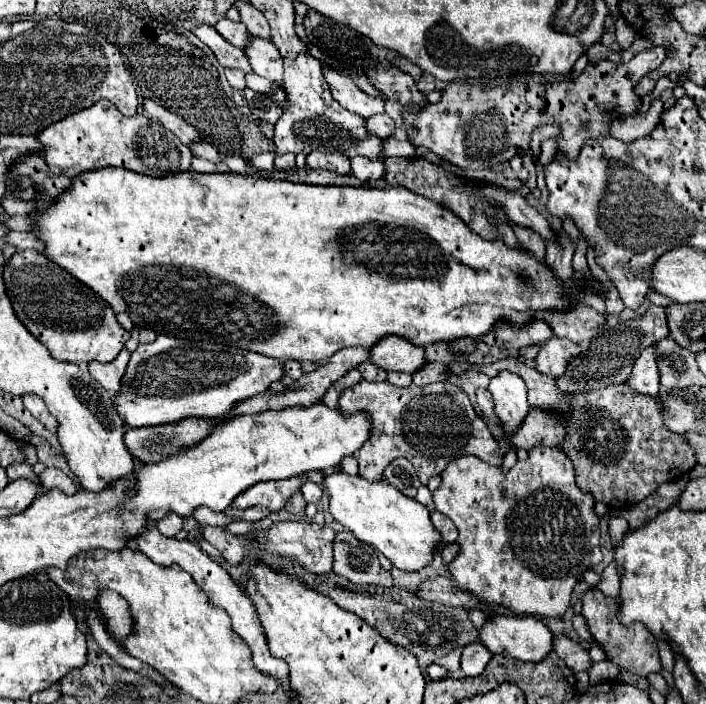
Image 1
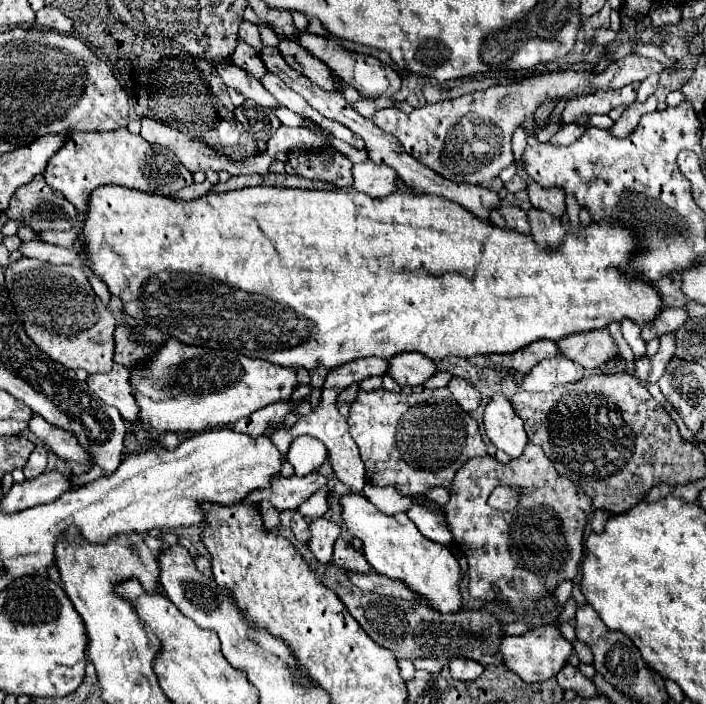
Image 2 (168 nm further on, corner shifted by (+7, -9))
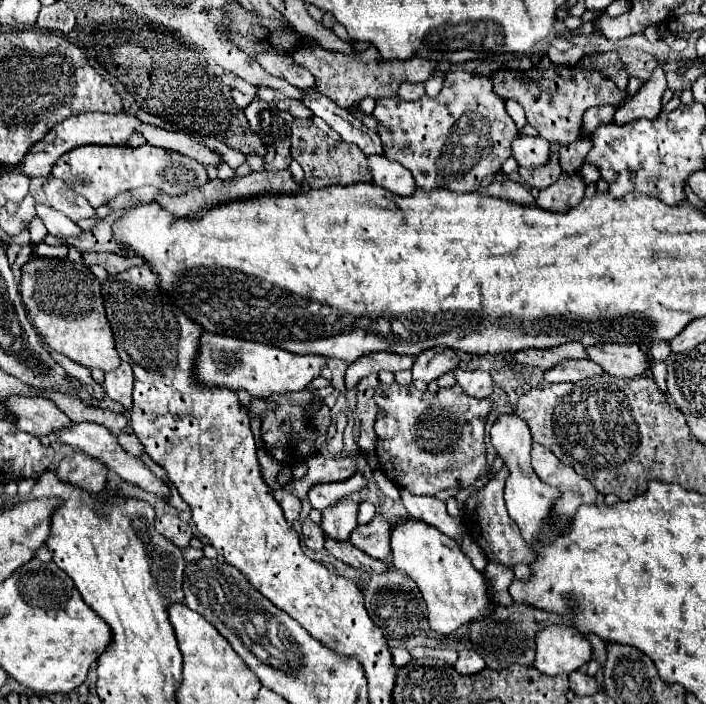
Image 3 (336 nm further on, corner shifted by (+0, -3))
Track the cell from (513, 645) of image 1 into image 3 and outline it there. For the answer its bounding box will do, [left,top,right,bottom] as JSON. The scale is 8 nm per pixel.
[535,625,591,675]

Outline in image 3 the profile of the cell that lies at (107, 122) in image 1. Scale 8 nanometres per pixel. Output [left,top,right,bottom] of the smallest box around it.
[51,145,209,209]

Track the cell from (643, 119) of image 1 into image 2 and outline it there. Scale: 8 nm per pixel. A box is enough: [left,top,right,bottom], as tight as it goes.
[610,97,656,139]

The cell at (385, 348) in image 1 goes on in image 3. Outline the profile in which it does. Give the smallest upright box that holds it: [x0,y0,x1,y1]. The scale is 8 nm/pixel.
[411,347,459,383]

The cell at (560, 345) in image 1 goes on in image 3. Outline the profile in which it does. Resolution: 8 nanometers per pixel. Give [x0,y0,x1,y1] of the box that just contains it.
[545,361,603,383]

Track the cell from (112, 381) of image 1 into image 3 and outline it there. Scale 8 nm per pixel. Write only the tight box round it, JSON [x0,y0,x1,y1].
[103,363,133,409]

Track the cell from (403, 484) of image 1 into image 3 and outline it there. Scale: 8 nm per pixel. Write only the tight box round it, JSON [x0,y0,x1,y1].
[375,473,399,499]

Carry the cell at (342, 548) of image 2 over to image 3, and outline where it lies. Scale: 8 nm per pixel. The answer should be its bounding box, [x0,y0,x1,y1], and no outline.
[349,515,393,561]

